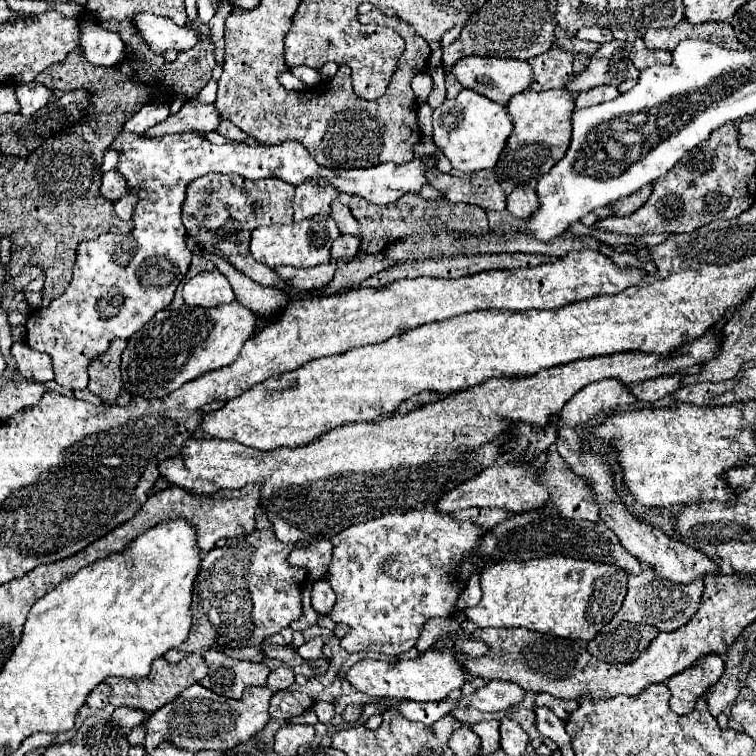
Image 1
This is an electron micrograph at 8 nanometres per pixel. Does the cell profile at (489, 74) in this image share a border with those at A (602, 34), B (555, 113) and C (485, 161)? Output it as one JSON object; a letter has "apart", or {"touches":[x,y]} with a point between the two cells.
{"A":"apart","B":{"touches":[516,94]},"C":{"touches":[485,96]}}

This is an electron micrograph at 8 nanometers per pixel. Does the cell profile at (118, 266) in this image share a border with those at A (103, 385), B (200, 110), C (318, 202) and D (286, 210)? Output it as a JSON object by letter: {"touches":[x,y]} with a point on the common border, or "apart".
{"A":{"touches":[99,355]},"B":{"touches":[169,133]},"C":{"touches":[320,178]},"D":{"touches":[225,173]}}

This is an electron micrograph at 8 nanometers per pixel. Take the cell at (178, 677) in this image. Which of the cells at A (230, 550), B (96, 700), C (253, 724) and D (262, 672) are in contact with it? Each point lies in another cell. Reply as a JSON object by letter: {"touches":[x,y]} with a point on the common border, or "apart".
{"A":{"touches":[181,659]},"B":{"touches":[110,691]},"C":{"touches":[173,699]},"D":{"touches":[205,664]}}

